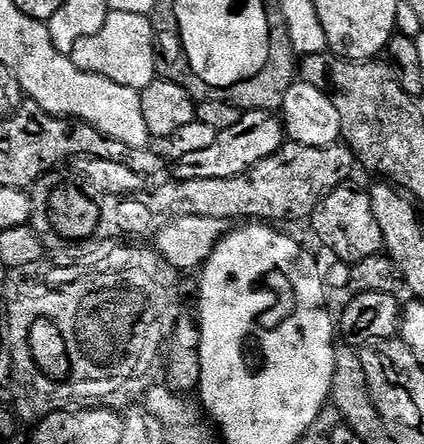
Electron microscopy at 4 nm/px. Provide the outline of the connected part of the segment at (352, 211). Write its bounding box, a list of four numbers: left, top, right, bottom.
[310,183,385,266]

